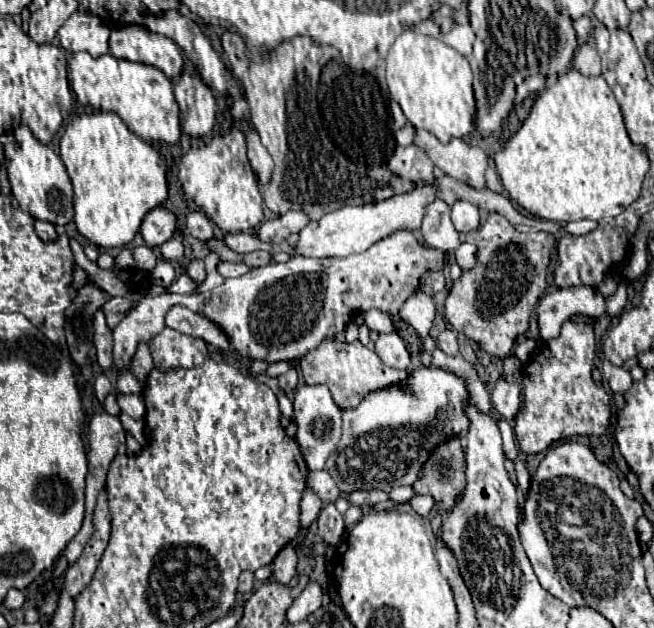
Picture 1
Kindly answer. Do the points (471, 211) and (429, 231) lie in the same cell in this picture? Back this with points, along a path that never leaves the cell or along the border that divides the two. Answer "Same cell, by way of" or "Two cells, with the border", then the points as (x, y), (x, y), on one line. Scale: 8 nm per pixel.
Two cells, with the border (452, 207), (451, 220), (453, 221), (455, 228), (460, 232), (460, 235), (462, 237)

